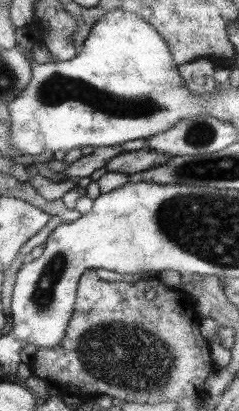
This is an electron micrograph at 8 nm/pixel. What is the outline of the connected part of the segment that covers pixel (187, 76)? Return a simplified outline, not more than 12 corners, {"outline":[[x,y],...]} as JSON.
{"outline":[[216,58],[177,65],[182,84],[198,95],[218,86]]}

